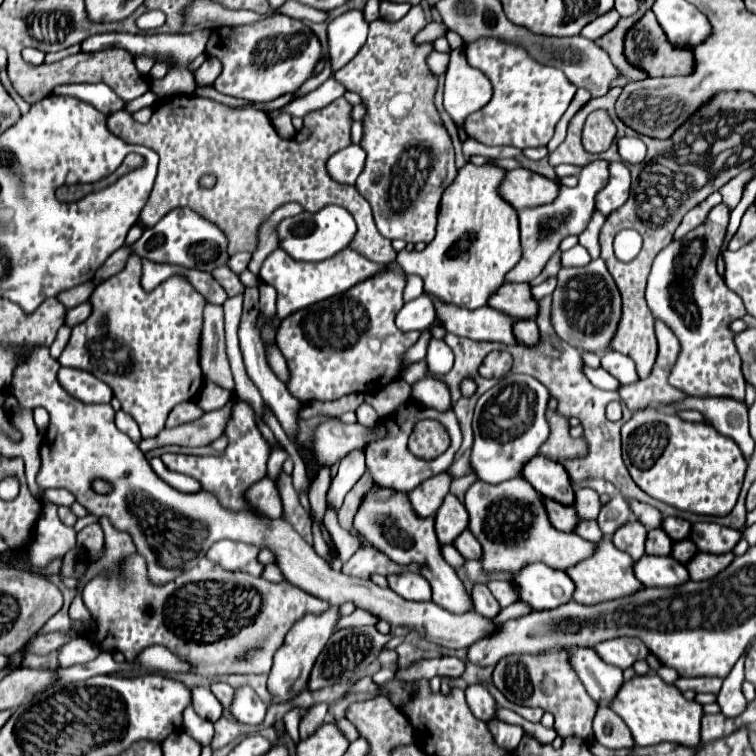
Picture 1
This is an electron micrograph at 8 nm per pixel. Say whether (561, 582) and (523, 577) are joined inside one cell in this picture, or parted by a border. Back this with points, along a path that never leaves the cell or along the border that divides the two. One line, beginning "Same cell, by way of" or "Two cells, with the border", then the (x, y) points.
Same cell, by way of (542, 582)

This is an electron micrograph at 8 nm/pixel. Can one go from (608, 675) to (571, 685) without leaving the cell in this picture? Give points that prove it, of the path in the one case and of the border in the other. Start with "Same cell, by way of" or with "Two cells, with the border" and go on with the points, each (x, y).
Two cells, with the border (560, 649), (568, 657), (569, 665), (572, 665), (572, 668), (576, 671), (577, 677), (582, 681), (586, 692), (599, 705)

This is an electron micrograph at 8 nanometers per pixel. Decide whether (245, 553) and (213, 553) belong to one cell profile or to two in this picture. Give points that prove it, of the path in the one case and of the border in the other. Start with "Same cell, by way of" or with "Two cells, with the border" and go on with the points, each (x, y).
Same cell, by way of (230, 560)

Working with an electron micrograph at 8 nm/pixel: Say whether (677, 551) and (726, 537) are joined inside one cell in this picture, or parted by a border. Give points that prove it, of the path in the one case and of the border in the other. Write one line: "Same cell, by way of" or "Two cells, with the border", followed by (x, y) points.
Two cells, with the border (690, 539), (692, 540), (692, 542), (696, 543), (699, 553)

